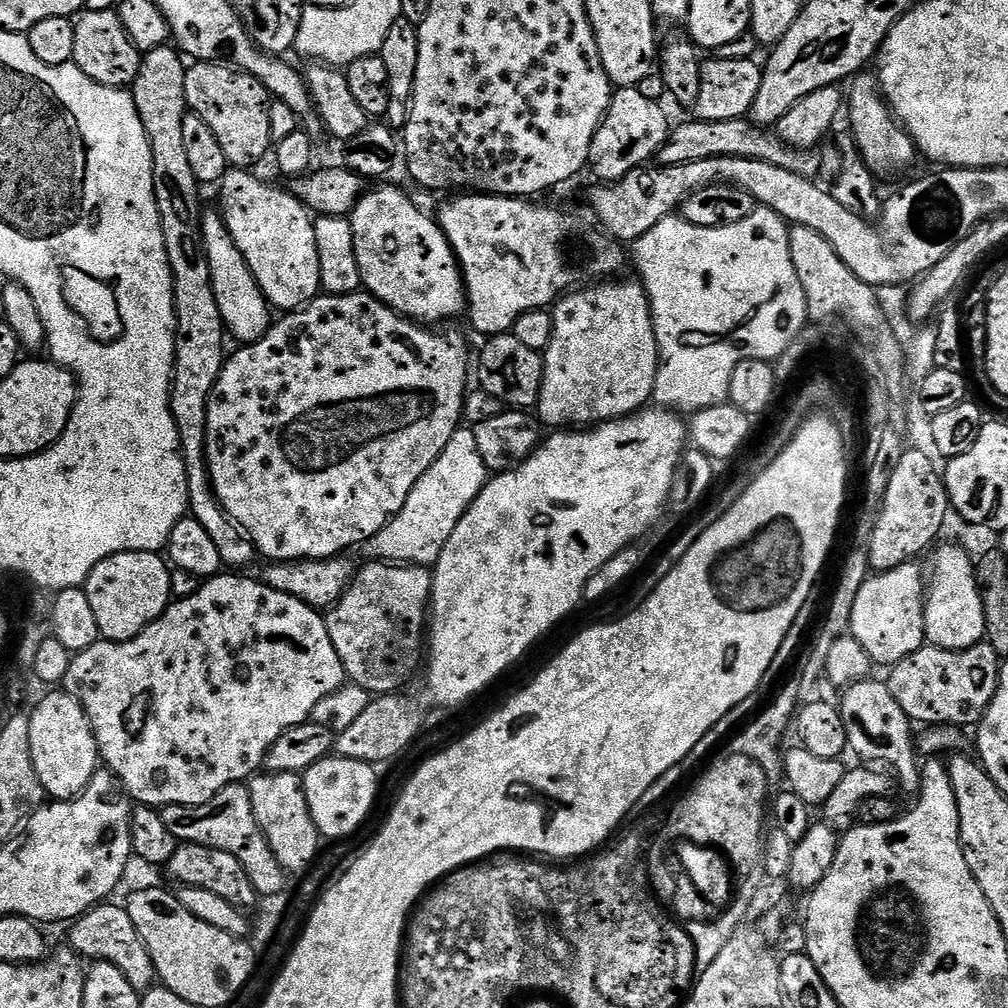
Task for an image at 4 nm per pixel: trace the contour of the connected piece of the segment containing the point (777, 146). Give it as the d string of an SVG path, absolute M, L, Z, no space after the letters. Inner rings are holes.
M689 118L685 124L680 124L677 128L675 125L669 131L668 141L658 149L658 160L660 164L678 166L686 162L702 162L702 158L741 156L751 160L774 162L774 166L782 166L782 170L794 170L794 174L816 178L820 172L820 160L816 154L812 150L789 148L781 144L779 136L744 118L722 122Z

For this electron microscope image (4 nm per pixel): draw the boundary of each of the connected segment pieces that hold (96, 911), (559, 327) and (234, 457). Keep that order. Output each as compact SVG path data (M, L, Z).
M112 903L97 904L85 912L71 925L72 933L69 934L67 943L72 951L81 957L92 956L91 958L99 958L118 966L118 970L126 974L130 986L134 986L136 992L143 994L157 983L156 967L150 958L150 950L144 945L144 939L140 937L130 918L127 907L120 905L119 908Z
M616 278L611 282L600 282L595 286L585 286L579 290L573 290L557 299L551 309L554 322L554 334L550 338L550 346L542 354L544 357L544 377L542 378L542 390L540 391L540 403L538 405L538 419L541 425L552 430L564 430L569 426L595 426L606 420L617 420L619 416L628 416L632 412L638 412L652 400L652 391L656 388L656 375L660 365L660 351L656 341L656 331L652 321L652 307L648 301L648 291L644 289L639 279L624 280Z
M367 290L359 292L351 292L350 294L342 294L341 296L329 296L321 294L316 299L310 301L309 304L302 308L289 311L287 314L275 321L268 333L264 335L258 342L253 344L245 344L237 347L237 352L227 357L224 362L224 369L218 378L218 382L214 386L214 390L210 394L210 402L208 403L208 421L206 422L206 454L208 455L208 469L210 470L210 478L212 485L216 491L218 502L226 510L226 514L230 514L230 518L234 518L242 526L246 526L246 530L250 534L250 538L256 544L256 551L261 557L265 556L268 562L283 562L285 560L330 560L333 556L347 553L347 548L355 549L357 546L364 544L370 538L374 538L374 534L381 532L393 516L397 516L402 510L402 506L406 502L406 498L410 494L410 490L414 490L414 486L422 478L422 474L426 474L426 470L430 470L430 466L440 459L442 450L446 450L446 446L450 442L450 438L455 434L456 429L461 427L462 417L464 415L464 398L468 384L468 344L460 336L439 336L436 330L429 330L427 327L421 326L419 323L413 322L405 317L400 316L392 308L388 308L380 301L377 296L373 296Z

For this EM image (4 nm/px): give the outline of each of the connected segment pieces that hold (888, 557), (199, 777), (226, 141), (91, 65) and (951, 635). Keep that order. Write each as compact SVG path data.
M909 447L890 475L883 507L879 510L873 537L869 542L869 565L877 573L889 572L891 568L909 563L923 548L931 549L937 543L942 530L942 518L949 507L948 491L937 465L918 450Z
M217 574L205 579L199 590L190 594L190 598L173 599L164 614L134 638L102 638L94 646L75 653L70 670L66 670L63 687L82 706L94 730L96 750L103 767L120 781L124 791L136 804L161 809L166 806L202 806L202 802L210 802L210 798L214 798L214 794L226 786L247 781L257 775L268 757L270 746L274 746L274 742L278 742L286 730L305 723L311 717L314 706L318 706L322 698L343 688L345 683L344 667L338 658L338 650L334 650L334 642L330 642L328 621L317 609L282 590L274 590L263 579L251 580L248 574Z
M196 62L188 68L186 74L186 102L189 109L218 137L222 151L226 153L229 165L232 168L251 169L264 155L269 155L274 141L270 134L270 94L249 72L241 72L223 62Z
M98 10L97 12L81 11L75 17L74 23L74 54L73 61L82 70L82 74L89 76L107 88L127 89L136 81L140 69L142 53L134 46L130 34L120 21L119 11Z
M941 543L932 554L933 572L932 576L930 572L924 601L924 639L934 648L966 650L985 639L986 618L979 597L975 563L958 544Z

